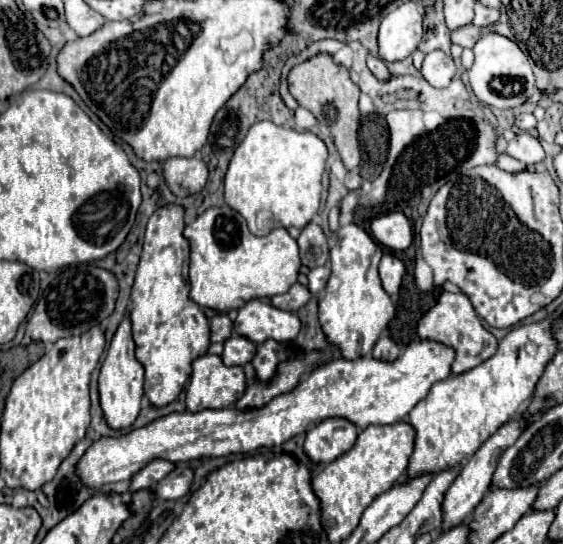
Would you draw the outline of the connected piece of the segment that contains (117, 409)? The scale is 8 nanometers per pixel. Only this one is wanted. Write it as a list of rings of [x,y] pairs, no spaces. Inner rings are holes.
[[[125,311],[123,321],[119,323],[105,363],[101,365],[101,375],[99,375],[99,395],[101,395],[101,409],[105,413],[105,419],[109,427],[113,429],[125,429],[131,427],[133,421],[137,419],[141,411],[141,397],[143,397],[143,365],[135,357],[135,341],[131,335],[131,319],[129,313]]]

